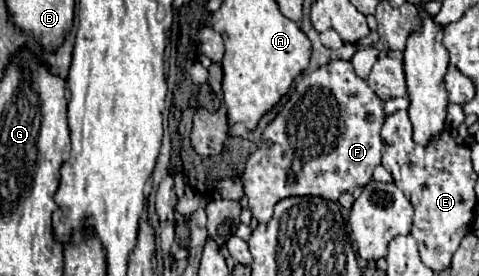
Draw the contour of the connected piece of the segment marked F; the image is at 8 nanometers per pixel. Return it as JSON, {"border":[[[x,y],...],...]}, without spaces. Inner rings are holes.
{"border":[[[336,60],[310,74],[296,78],[294,94],[290,94],[282,112],[268,124],[262,136],[262,146],[250,154],[246,168],[242,172],[244,196],[248,198],[252,216],[266,224],[270,222],[272,208],[278,200],[288,196],[320,196],[328,200],[338,200],[344,192],[354,192],[356,186],[364,186],[372,180],[372,170],[380,164],[382,140],[380,128],[384,124],[382,102],[374,90],[356,76],[350,62]]]}

